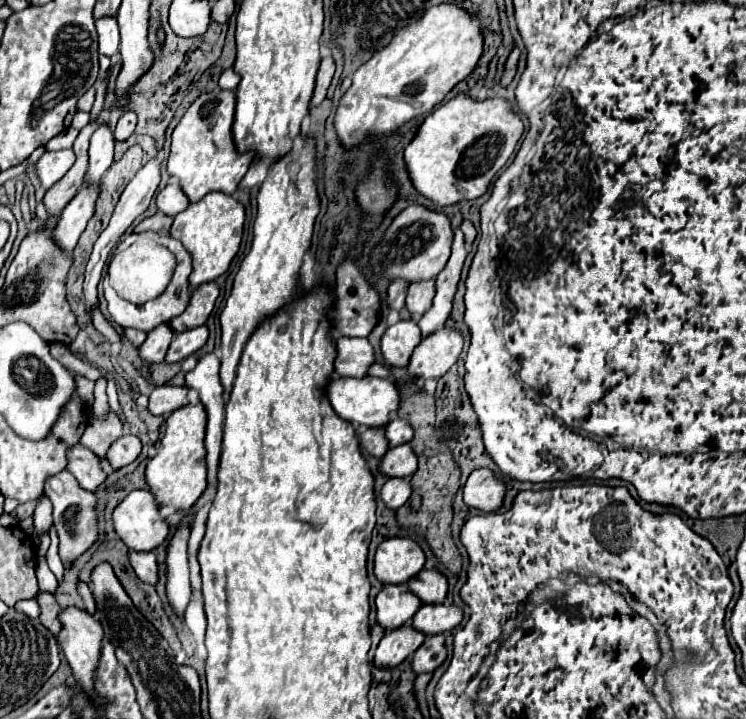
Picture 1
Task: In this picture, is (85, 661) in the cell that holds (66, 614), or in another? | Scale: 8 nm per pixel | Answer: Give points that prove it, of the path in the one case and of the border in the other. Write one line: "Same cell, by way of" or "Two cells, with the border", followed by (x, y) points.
Same cell, by way of (80, 637)

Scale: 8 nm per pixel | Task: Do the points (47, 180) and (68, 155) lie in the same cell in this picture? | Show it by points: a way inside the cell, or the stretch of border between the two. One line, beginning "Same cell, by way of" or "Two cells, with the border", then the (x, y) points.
Same cell, by way of (57, 168)

